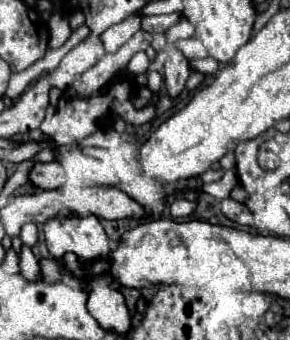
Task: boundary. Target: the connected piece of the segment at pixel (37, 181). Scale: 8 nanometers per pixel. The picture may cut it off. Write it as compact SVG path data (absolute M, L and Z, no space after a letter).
M35 162L29 172L29 182L41 190L57 190L65 184L61 178L61 164L59 162Z

